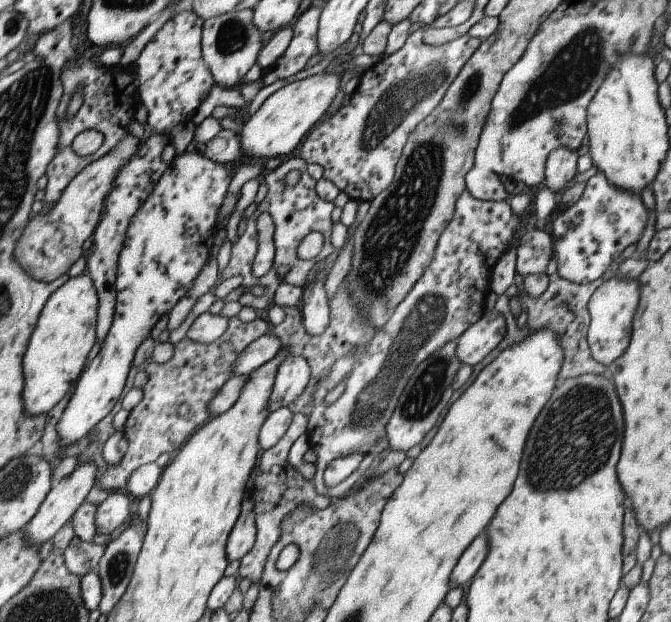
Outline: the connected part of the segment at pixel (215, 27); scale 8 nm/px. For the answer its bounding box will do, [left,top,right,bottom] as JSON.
[200,10,261,88]

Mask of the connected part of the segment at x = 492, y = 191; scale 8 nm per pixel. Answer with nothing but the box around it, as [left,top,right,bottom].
[464,164,509,201]

